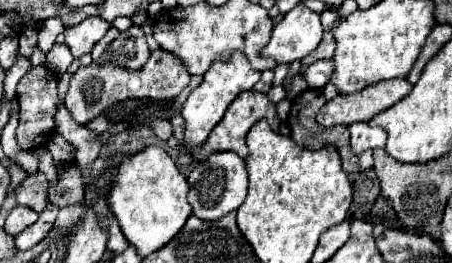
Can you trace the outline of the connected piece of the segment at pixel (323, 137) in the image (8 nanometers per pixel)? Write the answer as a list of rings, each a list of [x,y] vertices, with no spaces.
[[[308,88],[298,98],[292,100],[292,110],[290,110],[290,132],[292,138],[310,150],[318,150],[322,146],[336,146],[342,158],[342,168],[346,174],[356,174],[360,172],[360,160],[358,156],[352,154],[348,146],[350,132],[346,126],[320,126],[315,118],[321,107],[326,103],[324,90],[320,88]]]

